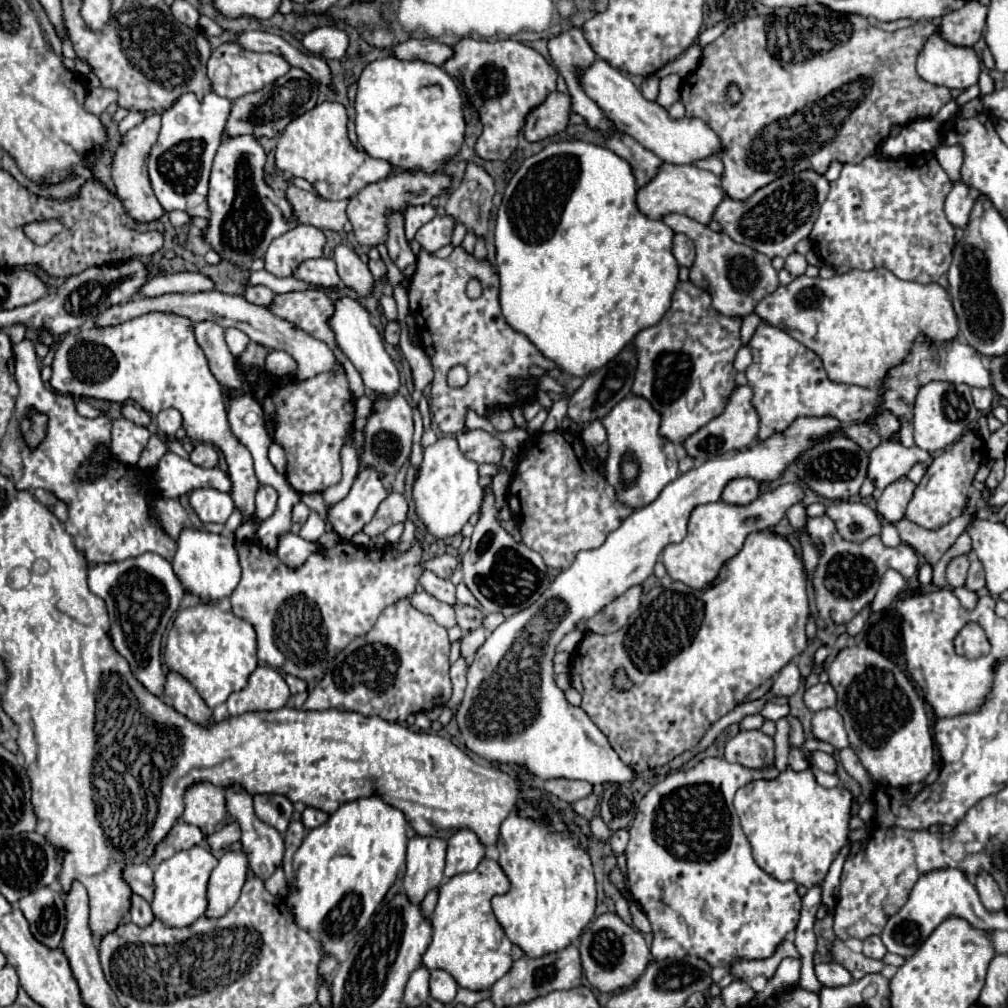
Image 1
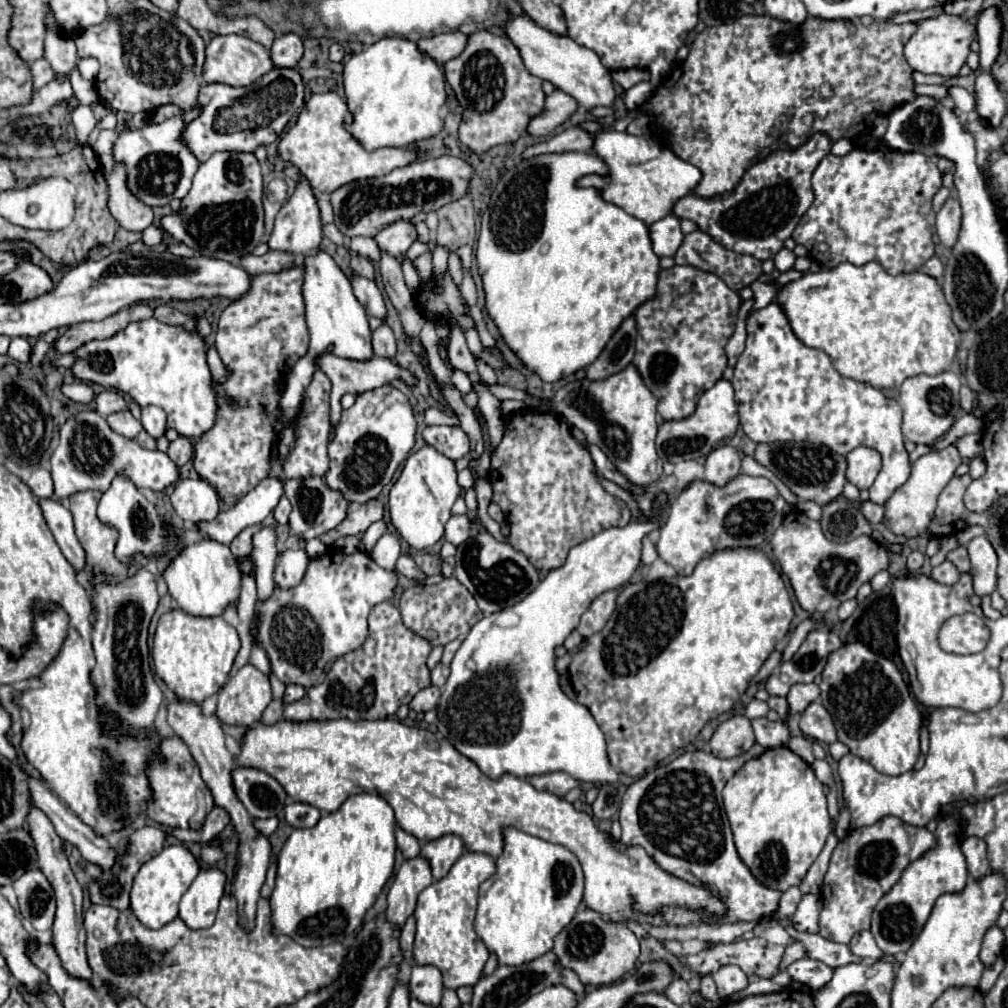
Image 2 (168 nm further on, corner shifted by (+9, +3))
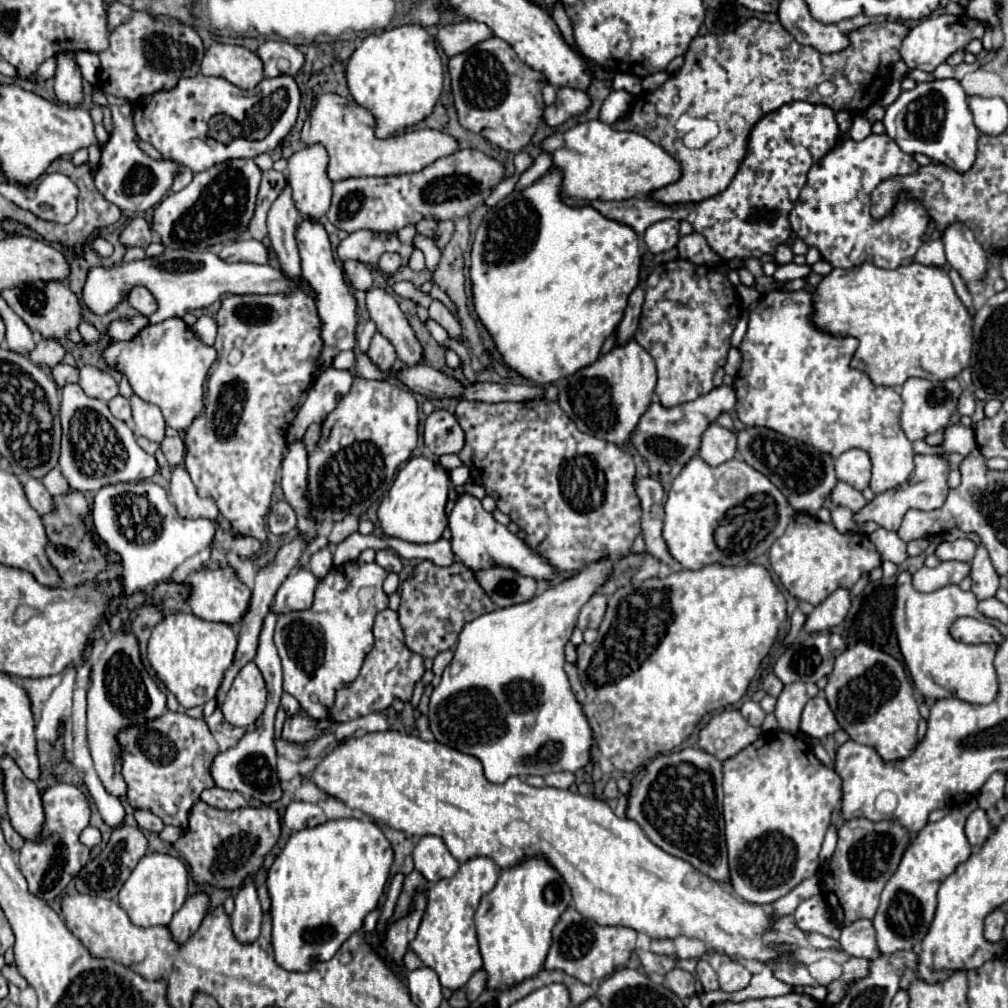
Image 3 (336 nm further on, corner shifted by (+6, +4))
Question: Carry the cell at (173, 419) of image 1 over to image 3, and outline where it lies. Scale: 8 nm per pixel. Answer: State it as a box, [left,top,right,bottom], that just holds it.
[131,394,165,442]

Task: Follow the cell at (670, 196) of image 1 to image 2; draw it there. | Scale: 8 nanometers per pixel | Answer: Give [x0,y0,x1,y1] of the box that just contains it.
[578,131,702,225]

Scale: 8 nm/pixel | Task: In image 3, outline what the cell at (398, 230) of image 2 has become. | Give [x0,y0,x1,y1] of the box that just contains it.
[335,230,413,266]

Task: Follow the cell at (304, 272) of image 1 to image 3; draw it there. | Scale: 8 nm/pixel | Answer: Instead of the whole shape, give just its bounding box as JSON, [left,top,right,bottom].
[219,238,269,264]

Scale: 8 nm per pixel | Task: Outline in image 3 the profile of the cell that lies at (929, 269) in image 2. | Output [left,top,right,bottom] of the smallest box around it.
[915,240,947,266]

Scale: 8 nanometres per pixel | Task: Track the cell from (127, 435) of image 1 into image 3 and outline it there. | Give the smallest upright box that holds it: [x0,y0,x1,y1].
[109,394,131,424]

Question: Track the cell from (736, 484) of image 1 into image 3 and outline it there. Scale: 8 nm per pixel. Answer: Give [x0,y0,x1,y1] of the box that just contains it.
[699,422,737,466]

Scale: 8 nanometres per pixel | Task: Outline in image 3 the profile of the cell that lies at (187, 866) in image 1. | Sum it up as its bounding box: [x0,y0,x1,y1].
[117,854,189,926]

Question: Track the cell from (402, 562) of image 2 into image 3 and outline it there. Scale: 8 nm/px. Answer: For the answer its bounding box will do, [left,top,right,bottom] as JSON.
[375,550,403,572]

